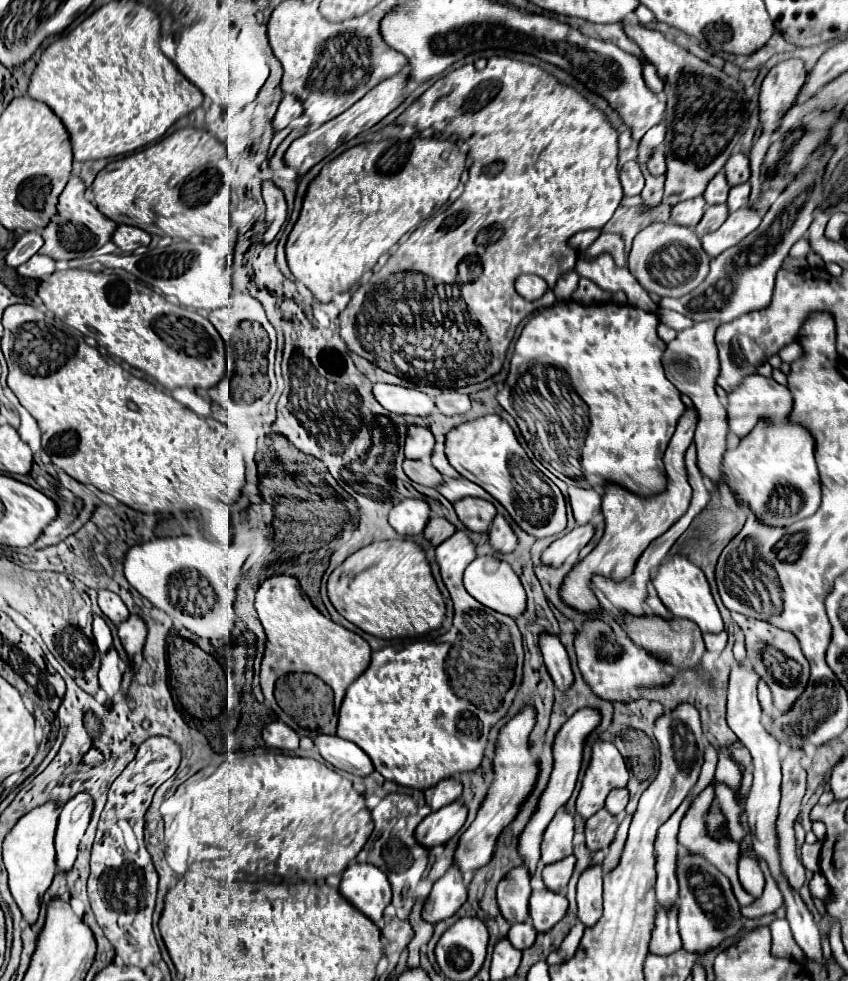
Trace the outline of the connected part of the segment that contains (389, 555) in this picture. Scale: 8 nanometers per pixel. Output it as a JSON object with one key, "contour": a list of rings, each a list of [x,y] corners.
{"contour":[[[400,539],[376,541],[352,553],[328,577],[328,597],[342,617],[382,639],[414,637],[438,629],[446,611],[422,547]]]}

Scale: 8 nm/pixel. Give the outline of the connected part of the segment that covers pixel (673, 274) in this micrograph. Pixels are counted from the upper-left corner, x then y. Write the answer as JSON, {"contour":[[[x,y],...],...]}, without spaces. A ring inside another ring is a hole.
{"contour":[[[652,223],[634,237],[628,269],[648,293],[658,297],[682,297],[706,279],[710,271],[710,257],[692,229],[676,223]]]}

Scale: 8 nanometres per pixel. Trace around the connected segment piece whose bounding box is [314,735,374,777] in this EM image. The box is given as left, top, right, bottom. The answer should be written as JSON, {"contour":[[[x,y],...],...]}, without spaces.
{"contour":[[[318,735],[314,737],[314,745],[318,747],[324,761],[342,771],[348,771],[356,777],[366,777],[374,771],[368,755],[352,741],[340,739],[336,735]]]}

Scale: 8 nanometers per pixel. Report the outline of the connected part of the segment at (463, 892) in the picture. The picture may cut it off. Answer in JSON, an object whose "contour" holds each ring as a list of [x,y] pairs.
{"contour":[[[452,865],[446,871],[446,875],[434,883],[430,897],[424,903],[422,919],[436,925],[438,921],[452,917],[466,901],[466,897],[468,897],[468,889],[462,881],[462,873],[458,871],[456,865]]]}

